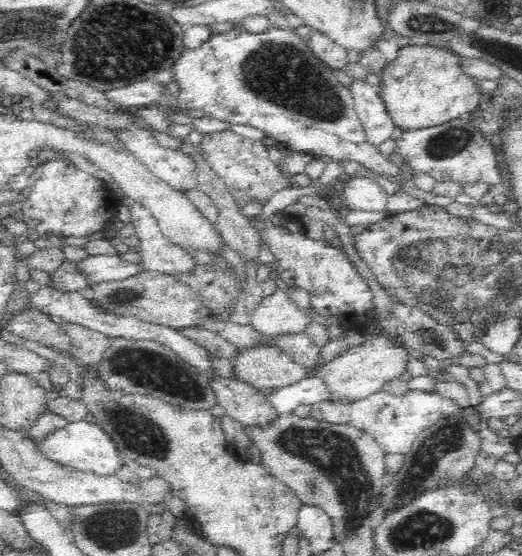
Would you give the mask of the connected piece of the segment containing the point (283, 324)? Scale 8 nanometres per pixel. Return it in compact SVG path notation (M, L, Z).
M274 291L258 305L252 313L249 326L266 336L296 335L312 322L308 313L299 309L288 296L288 292Z

